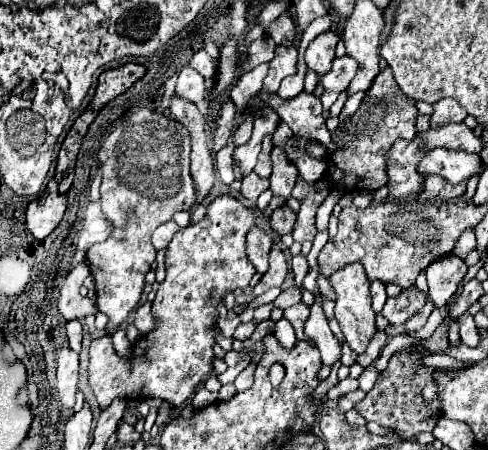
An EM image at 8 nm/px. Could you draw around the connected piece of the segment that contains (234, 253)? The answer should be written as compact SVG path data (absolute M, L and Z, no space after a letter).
M222 195L216 201L208 205L208 213L202 221L180 229L176 237L166 247L166 279L160 283L156 291L156 299L152 303L152 311L158 317L158 327L144 335L132 349L132 357L122 359L116 355L112 347L112 339L108 335L98 337L90 345L90 385L92 391L100 403L102 409L106 409L116 397L126 399L150 399L160 397L168 401L174 407L180 407L186 403L188 397L194 395L196 385L212 375L212 357L214 357L214 321L216 321L216 305L220 299L224 299L230 291L236 291L240 287L248 287L252 275L256 269L246 259L244 253L244 237L246 231L256 225L256 215L252 209L246 209L240 205L238 199L230 195Z

